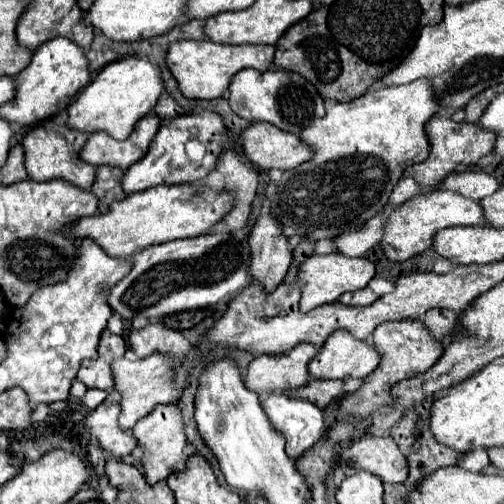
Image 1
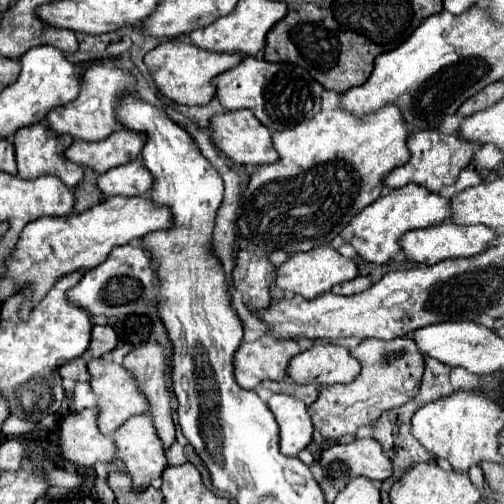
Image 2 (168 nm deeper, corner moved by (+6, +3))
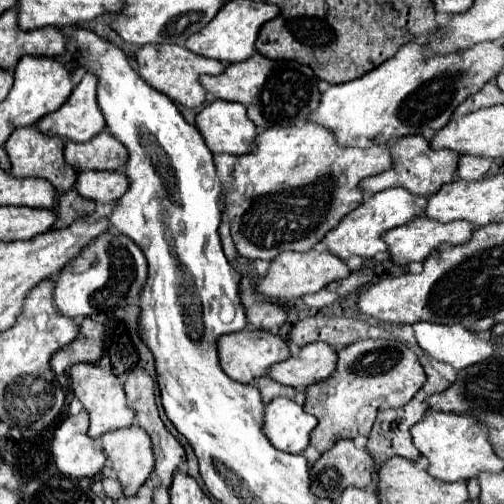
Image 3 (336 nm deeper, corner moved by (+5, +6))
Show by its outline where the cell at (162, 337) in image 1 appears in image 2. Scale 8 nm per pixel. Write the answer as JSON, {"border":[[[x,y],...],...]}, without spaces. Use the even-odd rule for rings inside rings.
{"border":[[[144,342],[140,346],[134,346],[124,358],[124,368],[130,370],[130,374],[138,382],[138,388],[142,388],[142,394],[146,396],[146,400],[150,404],[152,424],[154,424],[154,428],[158,432],[158,438],[162,440],[164,448],[168,450],[176,440],[176,430],[174,430],[174,422],[172,422],[172,414],[170,414],[170,398],[168,398],[168,388],[166,388],[168,362],[166,362],[164,348],[156,342]]]}

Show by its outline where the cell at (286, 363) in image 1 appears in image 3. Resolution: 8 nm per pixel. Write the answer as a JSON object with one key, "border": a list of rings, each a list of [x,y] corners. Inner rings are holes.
{"border":[[[243,329],[243,331],[231,333],[231,337],[223,337],[223,341],[219,341],[219,361],[223,361],[223,371],[239,383],[251,383],[253,379],[267,375],[269,367],[287,359],[289,355],[291,355],[289,345],[279,335],[273,335],[273,333],[261,331],[261,329],[255,329],[255,331]]]}

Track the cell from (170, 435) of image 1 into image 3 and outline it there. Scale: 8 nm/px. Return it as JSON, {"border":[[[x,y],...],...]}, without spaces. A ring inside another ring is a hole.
{"border":[[[131,425],[105,433],[101,445],[107,453],[107,465],[117,471],[123,493],[135,495],[155,469],[151,437],[139,425]]]}

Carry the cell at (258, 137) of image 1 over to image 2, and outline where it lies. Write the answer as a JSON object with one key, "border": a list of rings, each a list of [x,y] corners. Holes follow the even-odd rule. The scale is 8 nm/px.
{"border":[[[232,110],[216,114],[210,118],[210,130],[214,132],[214,144],[218,144],[218,150],[222,150],[232,162],[260,166],[278,160],[268,128],[262,126],[250,110]]]}

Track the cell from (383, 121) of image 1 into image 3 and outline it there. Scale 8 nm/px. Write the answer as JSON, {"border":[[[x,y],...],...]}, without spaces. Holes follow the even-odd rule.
{"border":[[[305,121],[303,125],[271,127],[259,133],[257,147],[251,153],[237,157],[233,185],[227,193],[227,211],[231,215],[231,237],[239,255],[247,259],[275,259],[283,251],[313,249],[339,221],[363,203],[359,183],[365,177],[391,169],[393,157],[387,145],[371,145],[367,149],[345,147],[337,143],[335,133],[319,123]]]}

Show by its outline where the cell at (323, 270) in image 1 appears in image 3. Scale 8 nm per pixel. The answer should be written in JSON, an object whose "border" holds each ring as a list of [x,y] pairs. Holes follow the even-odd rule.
{"border":[[[315,249],[305,251],[305,253],[295,253],[295,251],[287,251],[281,253],[279,257],[275,257],[271,261],[271,267],[267,271],[267,275],[259,281],[257,289],[271,297],[271,299],[279,299],[279,301],[291,301],[295,297],[301,295],[309,295],[309,293],[317,293],[321,291],[327,283],[337,281],[337,279],[345,279],[349,275],[349,267],[345,265],[345,261],[341,261],[339,257],[331,255],[329,251],[325,253],[317,253]]]}

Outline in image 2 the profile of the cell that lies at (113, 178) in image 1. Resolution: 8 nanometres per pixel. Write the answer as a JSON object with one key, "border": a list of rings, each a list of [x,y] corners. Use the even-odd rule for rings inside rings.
{"border":[[[84,168],[84,180],[74,188],[74,198],[76,198],[76,204],[74,204],[74,212],[80,214],[96,204],[100,204],[104,200],[102,192],[96,188],[96,174],[94,170],[90,168]]]}

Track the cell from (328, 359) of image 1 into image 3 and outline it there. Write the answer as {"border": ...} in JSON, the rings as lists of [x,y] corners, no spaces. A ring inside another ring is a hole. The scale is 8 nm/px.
{"border":[[[309,343],[295,357],[281,361],[269,369],[269,377],[291,387],[311,387],[333,375],[337,367],[337,351],[327,343]]]}

